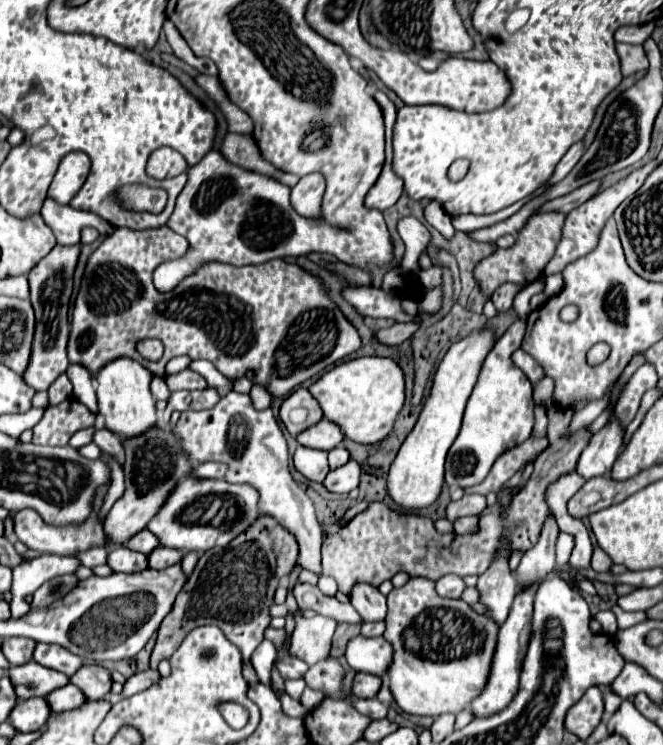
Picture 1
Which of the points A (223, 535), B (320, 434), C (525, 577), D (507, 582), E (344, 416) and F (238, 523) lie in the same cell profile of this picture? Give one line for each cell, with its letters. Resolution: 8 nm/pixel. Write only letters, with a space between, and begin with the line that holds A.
A F
B
C
D
E

